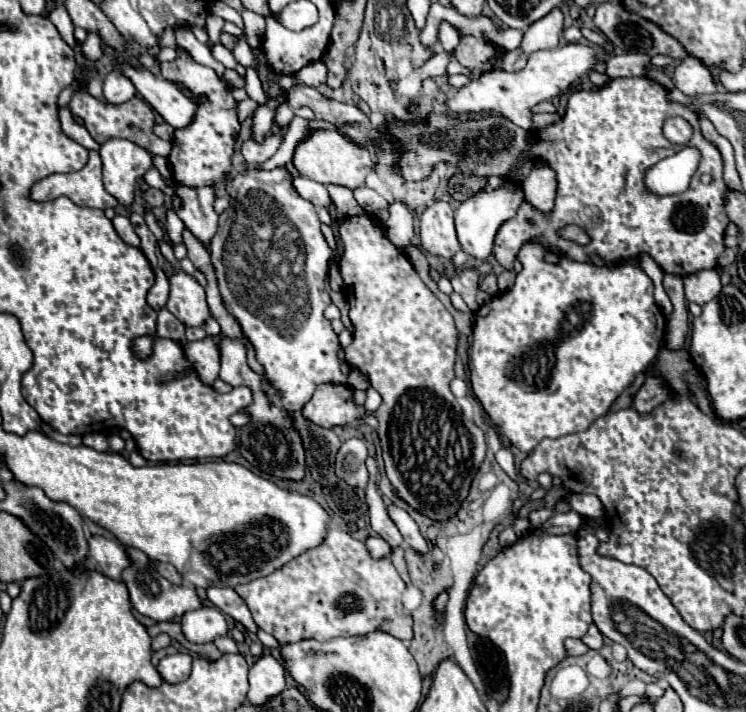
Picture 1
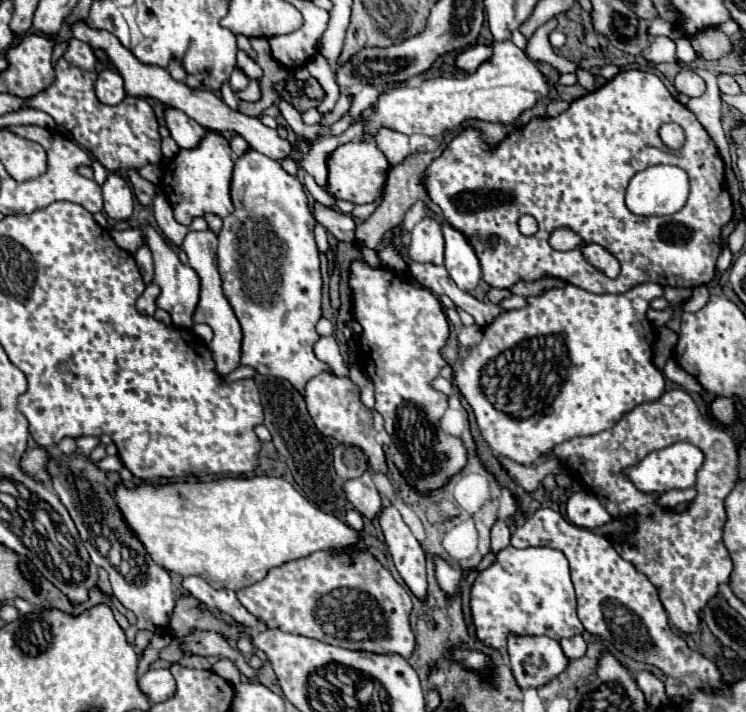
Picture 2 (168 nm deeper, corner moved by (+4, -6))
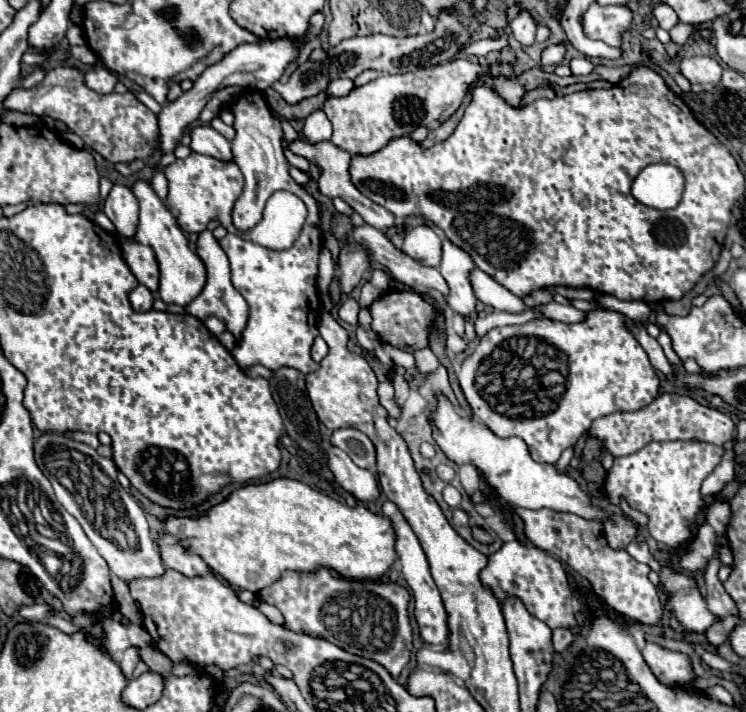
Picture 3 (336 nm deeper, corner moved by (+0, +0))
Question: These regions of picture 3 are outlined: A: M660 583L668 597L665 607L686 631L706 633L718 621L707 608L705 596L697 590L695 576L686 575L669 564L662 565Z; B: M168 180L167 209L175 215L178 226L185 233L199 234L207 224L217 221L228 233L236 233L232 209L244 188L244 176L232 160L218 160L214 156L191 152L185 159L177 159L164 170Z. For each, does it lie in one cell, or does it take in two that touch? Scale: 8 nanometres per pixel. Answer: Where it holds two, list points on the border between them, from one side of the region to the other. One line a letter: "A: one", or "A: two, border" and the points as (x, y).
A: one
B: one

